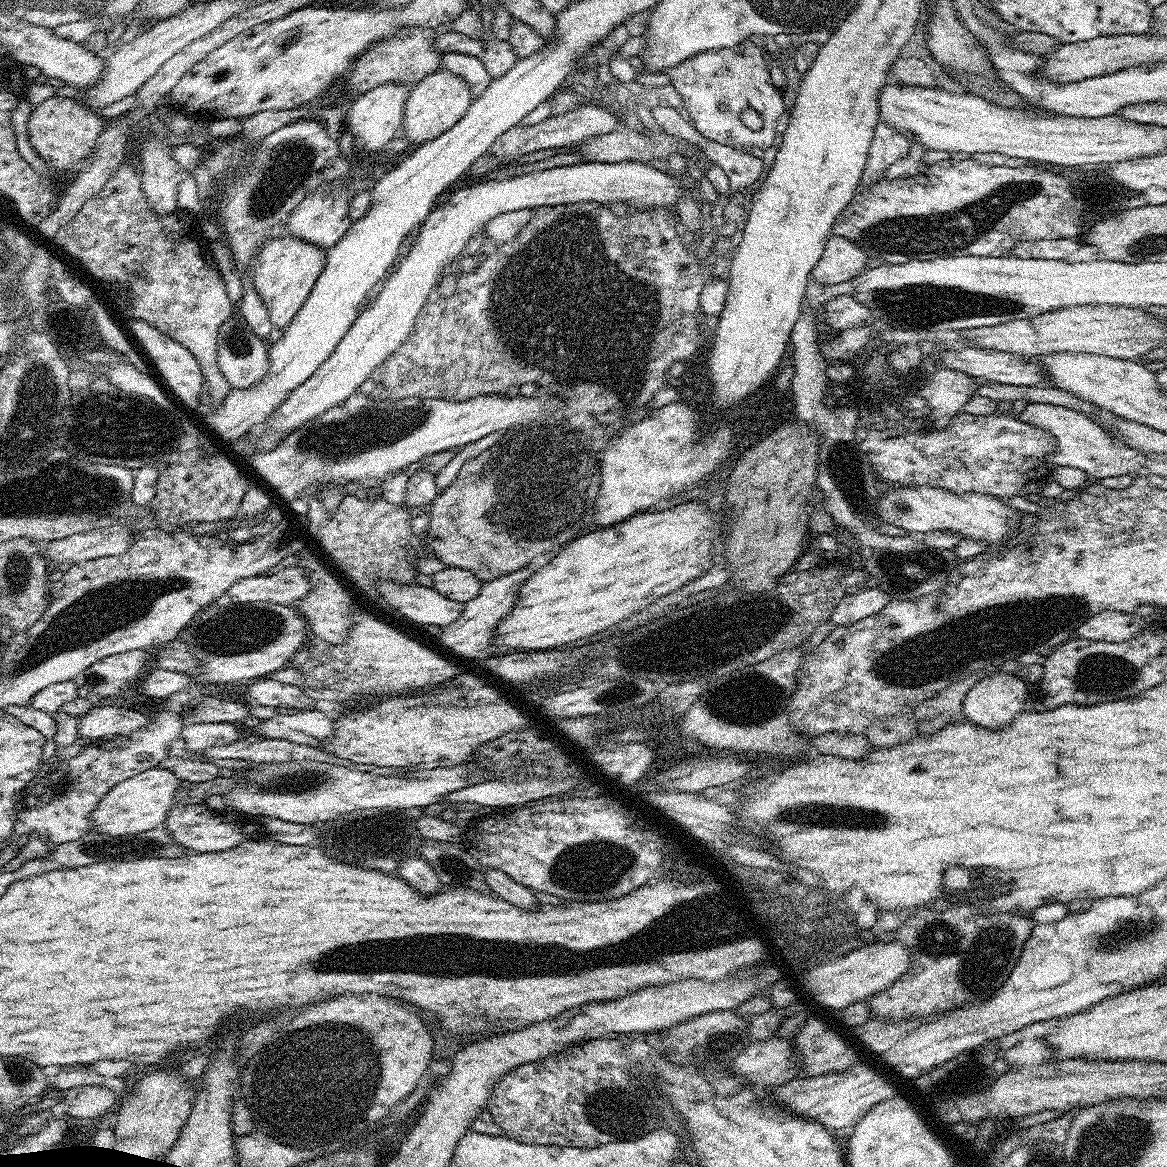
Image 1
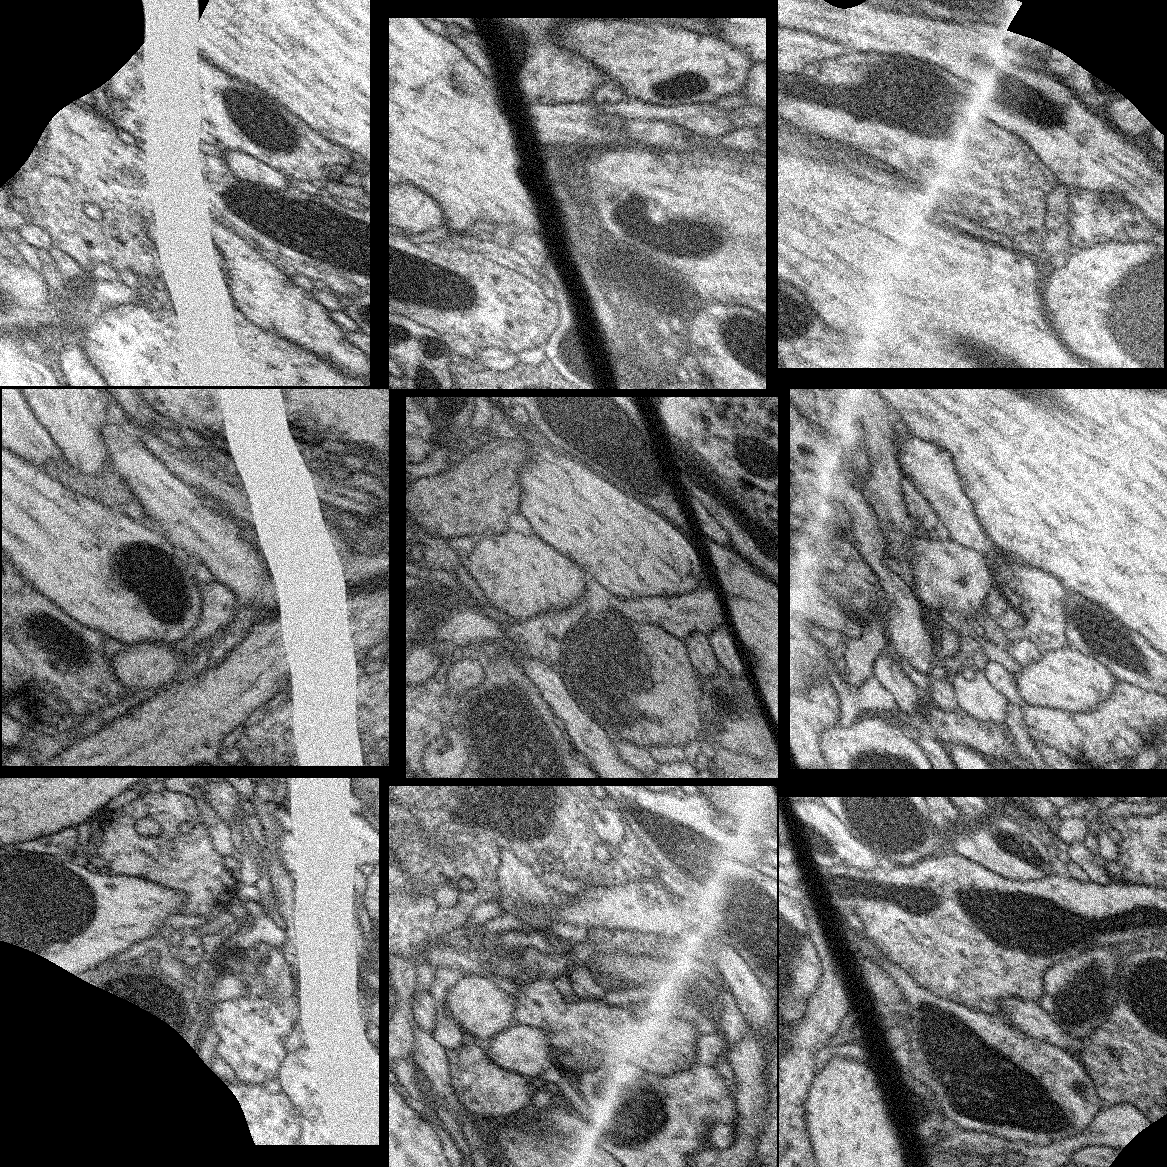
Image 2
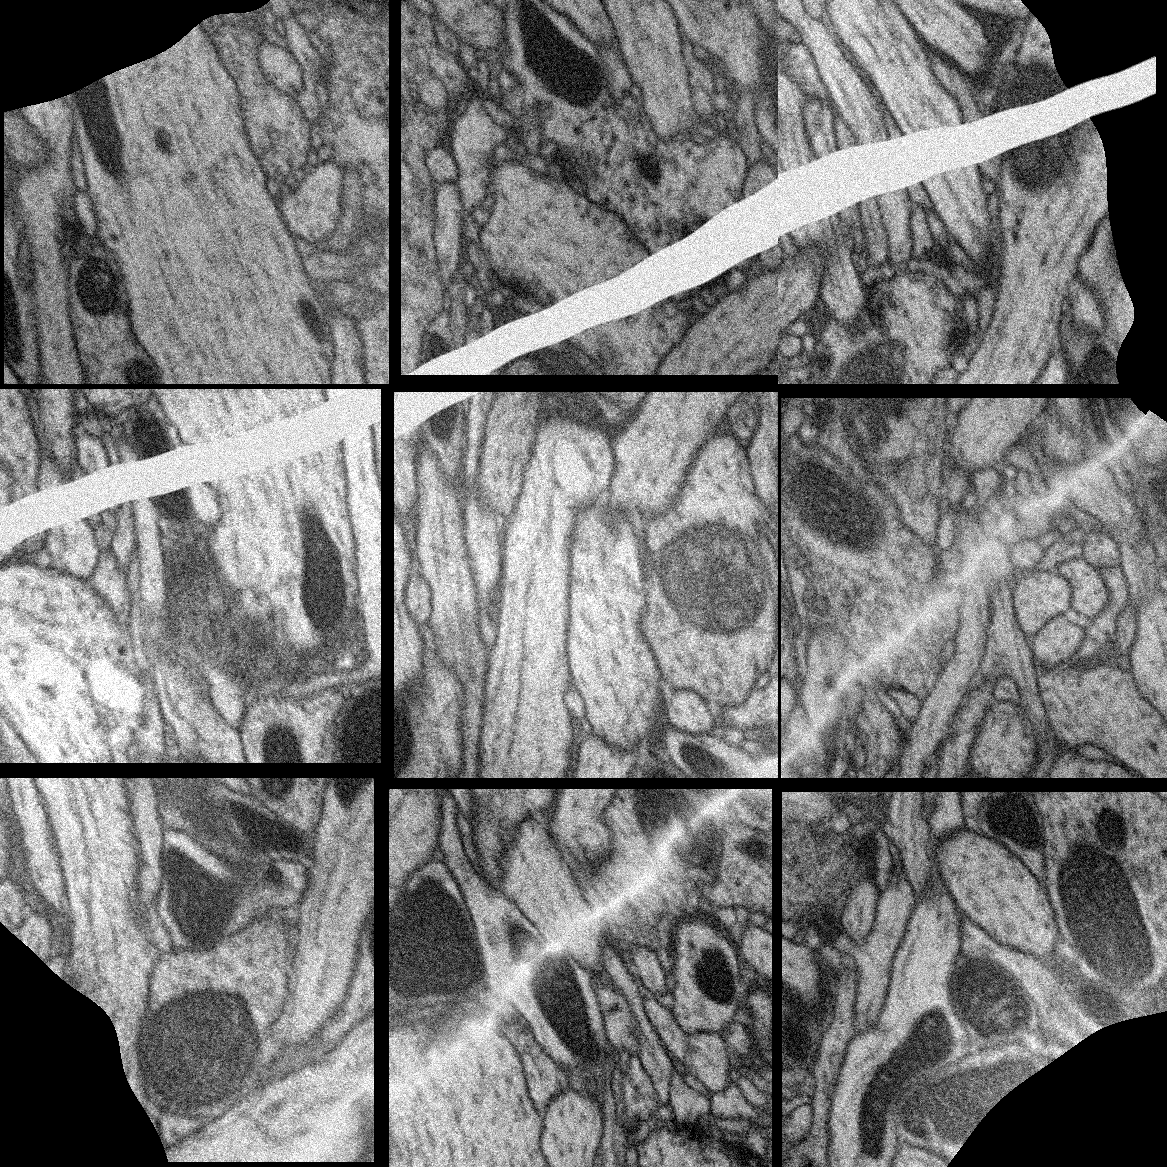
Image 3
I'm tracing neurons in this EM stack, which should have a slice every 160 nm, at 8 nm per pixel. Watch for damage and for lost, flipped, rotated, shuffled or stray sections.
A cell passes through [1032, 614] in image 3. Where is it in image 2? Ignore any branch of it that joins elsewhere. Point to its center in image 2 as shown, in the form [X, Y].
[478, 1006]

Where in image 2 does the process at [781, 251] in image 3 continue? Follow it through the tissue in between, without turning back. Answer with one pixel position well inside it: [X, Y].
[154, 666]

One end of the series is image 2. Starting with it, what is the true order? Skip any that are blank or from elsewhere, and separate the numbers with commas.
2, 1, 3

